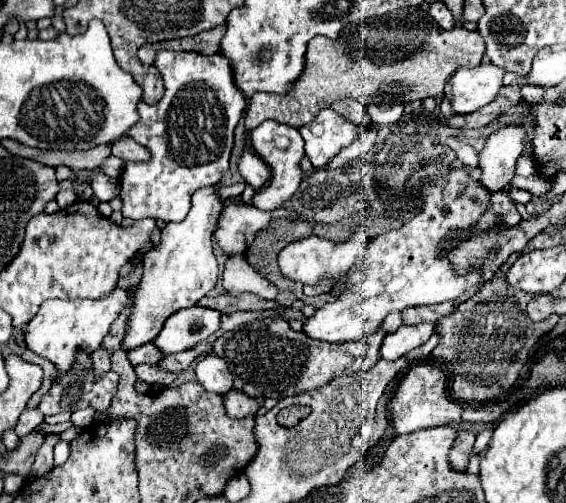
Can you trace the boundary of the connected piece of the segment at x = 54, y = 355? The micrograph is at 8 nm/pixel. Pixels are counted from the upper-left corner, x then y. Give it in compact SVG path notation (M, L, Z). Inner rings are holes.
M115 287L113 293L109 293L105 299L99 299L99 301L45 301L39 309L39 313L29 321L27 325L27 331L25 331L25 345L27 349L31 349L33 353L37 353L39 357L43 359L49 359L55 369L57 369L57 381L53 383L59 383L63 379L63 375L73 367L75 363L75 353L77 351L85 351L85 353L93 353L103 337L109 333L109 327L111 323L115 321L115 317L119 315L119 309L127 303L127 289L121 289L121 287Z

